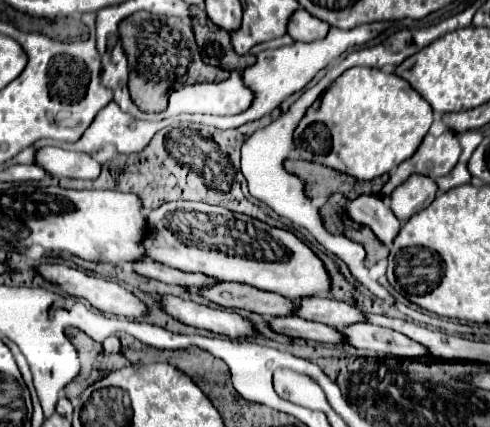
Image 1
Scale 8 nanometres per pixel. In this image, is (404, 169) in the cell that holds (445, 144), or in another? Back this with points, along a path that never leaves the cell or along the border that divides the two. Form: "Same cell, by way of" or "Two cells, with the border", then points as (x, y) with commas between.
Same cell, by way of (431, 152)

